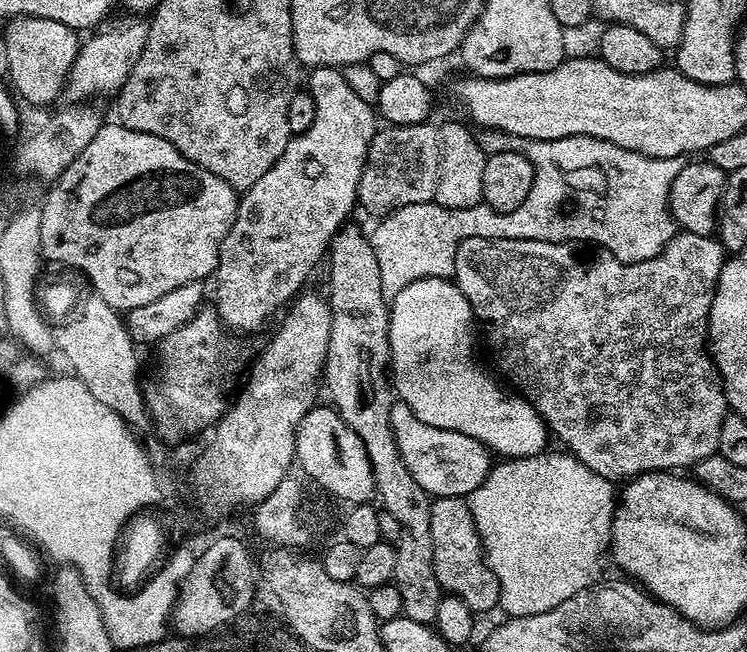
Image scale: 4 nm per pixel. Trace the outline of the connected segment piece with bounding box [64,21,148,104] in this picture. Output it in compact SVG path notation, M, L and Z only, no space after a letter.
M130 22L120 28L95 33L90 40L85 39L79 54L75 58L74 66L68 73L68 83L65 85L65 95L69 96L71 103L80 104L102 92L117 93L125 84L126 78L138 62L139 55L145 49L148 37L148 24L143 22Z

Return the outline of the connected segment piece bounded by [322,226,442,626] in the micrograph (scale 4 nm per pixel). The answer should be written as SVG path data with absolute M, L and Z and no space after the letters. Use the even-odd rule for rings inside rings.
M351 226L341 228L332 240L328 260L329 262L331 260L331 269L328 272L326 299L332 311L332 325L322 380L325 385L328 383L328 392L332 395L331 407L335 408L340 417L359 434L366 446L370 466L374 470L378 500L383 511L394 514L394 518L402 525L400 539L394 544L398 558L394 583L402 594L403 615L408 616L414 622L432 626L435 625L438 618L438 606L442 595L438 574L434 572L434 534L430 534L433 497L429 496L426 490L422 490L418 482L414 482L398 450L392 429L394 384L390 379L390 353L388 351L390 300L389 297L382 294L382 274L378 274L378 258L376 251L372 248L371 239L365 233L363 236L358 229L351 228Z

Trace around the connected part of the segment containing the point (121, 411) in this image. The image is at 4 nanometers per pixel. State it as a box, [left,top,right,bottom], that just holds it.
[40,270,148,425]

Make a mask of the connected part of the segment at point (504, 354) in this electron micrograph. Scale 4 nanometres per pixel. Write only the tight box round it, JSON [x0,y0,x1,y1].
[454,230,730,482]

